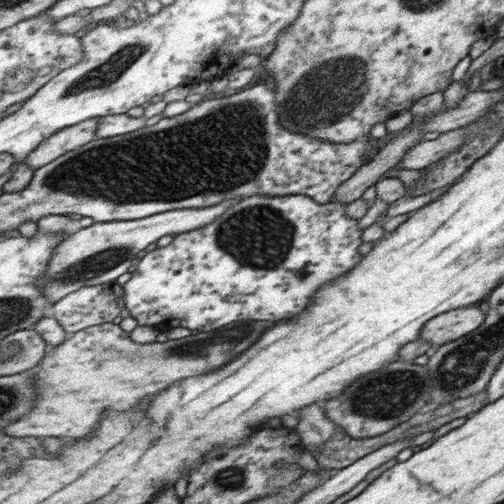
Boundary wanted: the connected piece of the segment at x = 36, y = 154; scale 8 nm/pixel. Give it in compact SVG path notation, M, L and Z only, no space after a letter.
M101 116L80 122L75 126L68 126L47 138L28 154L23 162L33 171L39 170L60 156L65 156L68 152L77 150L89 142L98 138L96 135Z

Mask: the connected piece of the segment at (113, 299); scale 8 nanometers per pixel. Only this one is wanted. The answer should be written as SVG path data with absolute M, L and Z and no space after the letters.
M85 285L52 305L54 317L69 333L113 322L126 308L124 285Z

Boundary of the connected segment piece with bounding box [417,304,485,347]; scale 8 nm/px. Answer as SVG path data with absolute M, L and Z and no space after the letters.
M473 304L438 314L423 324L417 338L436 347L465 336L483 322L485 313L477 307Z

